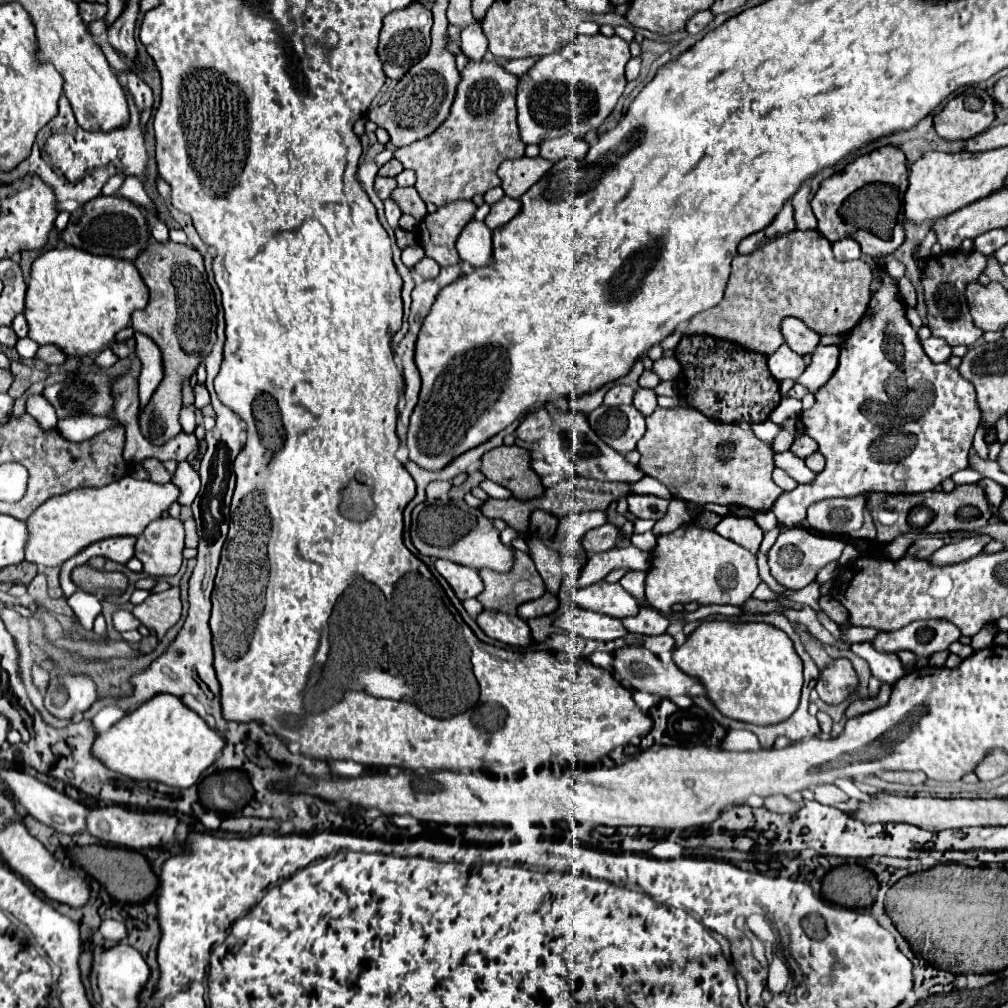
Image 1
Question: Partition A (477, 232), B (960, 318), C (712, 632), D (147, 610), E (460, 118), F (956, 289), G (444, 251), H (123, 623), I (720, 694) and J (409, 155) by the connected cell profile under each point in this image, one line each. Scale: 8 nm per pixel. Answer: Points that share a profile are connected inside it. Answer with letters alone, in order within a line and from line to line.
A
B F
C I
D
E J
G
H

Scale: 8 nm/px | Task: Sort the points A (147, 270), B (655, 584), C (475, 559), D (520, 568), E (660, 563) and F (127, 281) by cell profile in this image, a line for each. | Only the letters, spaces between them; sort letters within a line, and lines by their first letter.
A
B E
C
D
F

